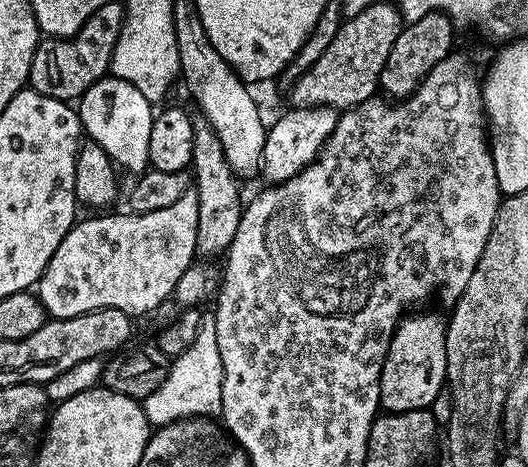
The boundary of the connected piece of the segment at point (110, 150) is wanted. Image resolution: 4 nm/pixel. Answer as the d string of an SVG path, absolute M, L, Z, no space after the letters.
M109 75L100 78L77 98L76 108L83 134L96 142L113 159L119 170L127 169L131 175L146 172L150 165L148 138L152 136L152 123L156 116L155 106L132 83Z

